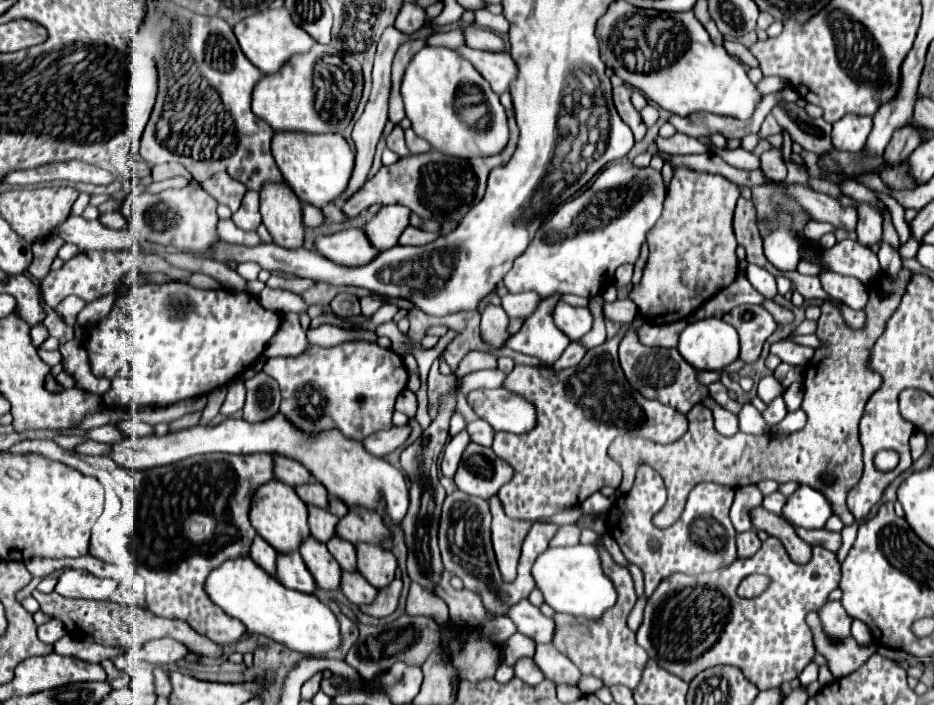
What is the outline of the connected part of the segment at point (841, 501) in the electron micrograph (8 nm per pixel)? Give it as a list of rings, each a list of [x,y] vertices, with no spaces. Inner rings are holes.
[[[902,269],[896,279],[882,277],[882,281],[870,289],[870,301],[864,307],[866,327],[858,331],[852,331],[844,325],[840,311],[832,303],[822,303],[816,335],[820,341],[826,341],[828,347],[818,349],[806,365],[801,409],[808,415],[808,425],[802,431],[788,437],[754,437],[744,433],[724,437],[714,429],[712,411],[704,405],[694,405],[686,415],[690,423],[686,435],[670,445],[656,445],[642,437],[618,437],[610,445],[610,457],[618,461],[624,471],[624,481],[620,485],[622,493],[626,493],[626,485],[634,481],[640,465],[652,465],[662,475],[668,489],[668,501],[664,511],[656,515],[656,525],[668,527],[680,517],[688,491],[702,481],[722,483],[732,489],[754,485],[764,479],[774,479],[776,483],[796,481],[824,493],[832,503],[832,511],[842,519],[842,523],[852,525],[854,517],[846,507],[846,493],[862,477],[862,445],[858,441],[858,423],[866,401],[882,385],[882,377],[868,367],[870,351],[884,332],[890,315],[896,311],[910,275],[912,273],[908,269]]]

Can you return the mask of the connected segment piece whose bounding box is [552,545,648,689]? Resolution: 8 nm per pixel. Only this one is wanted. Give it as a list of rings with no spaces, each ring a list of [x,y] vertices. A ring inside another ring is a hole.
[[[596,545],[596,549],[600,551],[600,563],[604,567],[604,575],[614,583],[614,589],[618,593],[618,601],[612,609],[608,609],[600,619],[580,619],[576,615],[554,615],[554,623],[556,623],[556,631],[554,631],[554,639],[552,645],[564,653],[580,671],[582,675],[592,675],[602,679],[604,685],[626,685],[630,689],[634,689],[640,681],[642,669],[648,661],[646,651],[636,643],[636,635],[628,629],[626,625],[626,617],[632,611],[634,603],[636,603],[636,593],[634,593],[634,583],[632,583],[632,575],[626,567],[620,567],[612,561],[612,557],[608,555],[608,551],[604,549],[604,545]]]

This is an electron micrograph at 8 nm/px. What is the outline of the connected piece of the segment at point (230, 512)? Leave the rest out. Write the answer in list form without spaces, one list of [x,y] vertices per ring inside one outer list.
[[[256,453],[256,455],[196,455],[192,459],[184,459],[180,463],[148,469],[148,471],[136,471],[134,473],[134,487],[138,495],[138,503],[124,505],[116,517],[104,519],[112,523],[112,541],[134,541],[134,545],[108,545],[106,537],[106,525],[102,527],[102,521],[98,521],[92,529],[92,541],[90,541],[90,553],[98,559],[108,559],[108,555],[120,555],[120,549],[132,551],[136,563],[136,571],[146,581],[146,605],[148,609],[166,619],[180,619],[186,621],[194,631],[208,637],[210,641],[218,645],[230,645],[238,643],[240,637],[246,633],[246,627],[234,619],[228,617],[220,607],[216,607],[210,597],[204,591],[204,579],[208,573],[224,563],[226,559],[234,559],[238,555],[248,555],[250,543],[256,535],[250,519],[246,513],[250,511],[250,497],[252,493],[274,479],[272,475],[272,455],[268,453]]]

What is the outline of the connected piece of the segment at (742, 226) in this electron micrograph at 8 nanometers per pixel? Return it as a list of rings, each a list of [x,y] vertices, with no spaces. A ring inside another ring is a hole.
[[[738,199],[736,211],[734,211],[734,235],[738,245],[742,245],[746,249],[746,259],[748,263],[756,263],[758,267],[764,267],[766,271],[770,271],[772,275],[784,275],[782,271],[778,271],[776,267],[772,267],[768,263],[768,259],[762,253],[762,237],[756,225],[756,211],[752,201],[748,199]]]

